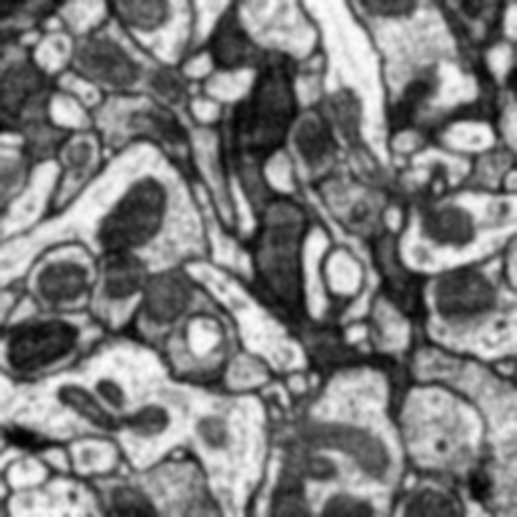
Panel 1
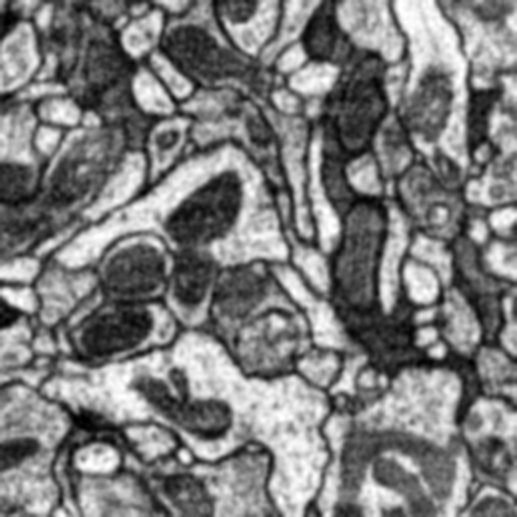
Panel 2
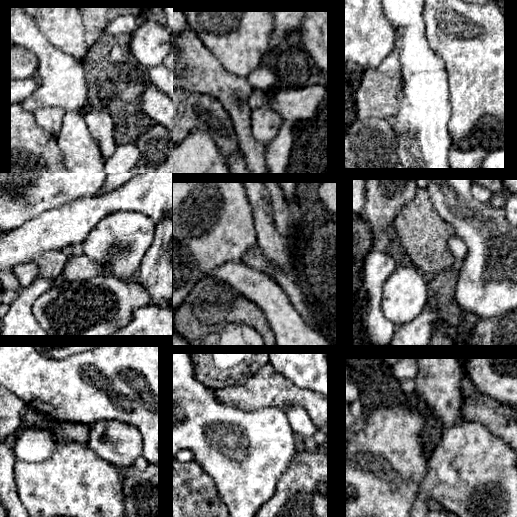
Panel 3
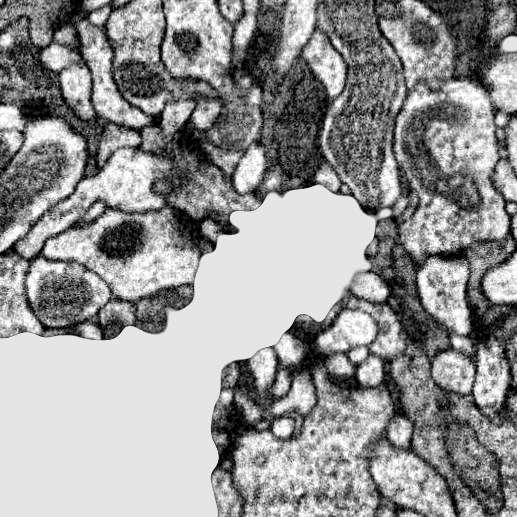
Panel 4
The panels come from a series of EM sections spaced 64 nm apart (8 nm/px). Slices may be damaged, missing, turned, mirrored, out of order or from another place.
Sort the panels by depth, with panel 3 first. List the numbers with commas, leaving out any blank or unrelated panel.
3, 1, 2, 4

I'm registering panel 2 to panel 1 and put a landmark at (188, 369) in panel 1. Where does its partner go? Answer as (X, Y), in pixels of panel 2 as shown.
(257, 364)

